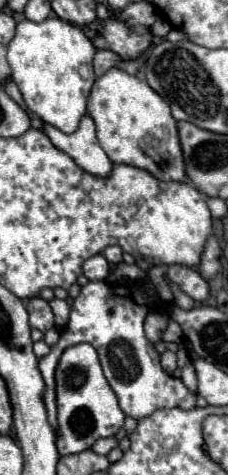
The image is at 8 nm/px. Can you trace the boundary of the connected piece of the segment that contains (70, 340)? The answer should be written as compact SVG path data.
M89 281L79 297L73 299L71 305L71 315L67 325L61 329L59 341L51 347L51 351L39 359L39 371L45 381L45 393L43 393L43 403L47 409L47 419L53 429L57 429L57 407L55 407L55 365L61 357L61 353L77 343L91 343L101 359L103 373L113 387L113 391L119 397L119 407L125 411L125 415L131 415L135 419L143 419L151 415L157 409L171 409L171 407L181 407L181 409L191 409L195 407L195 395L181 383L181 379L171 377L165 373L159 365L159 353L147 341L143 333L143 321L147 313L151 311L151 305L163 307L161 297L155 291L147 291L143 283L133 283L129 285L129 295L123 291L113 289L105 281Z

